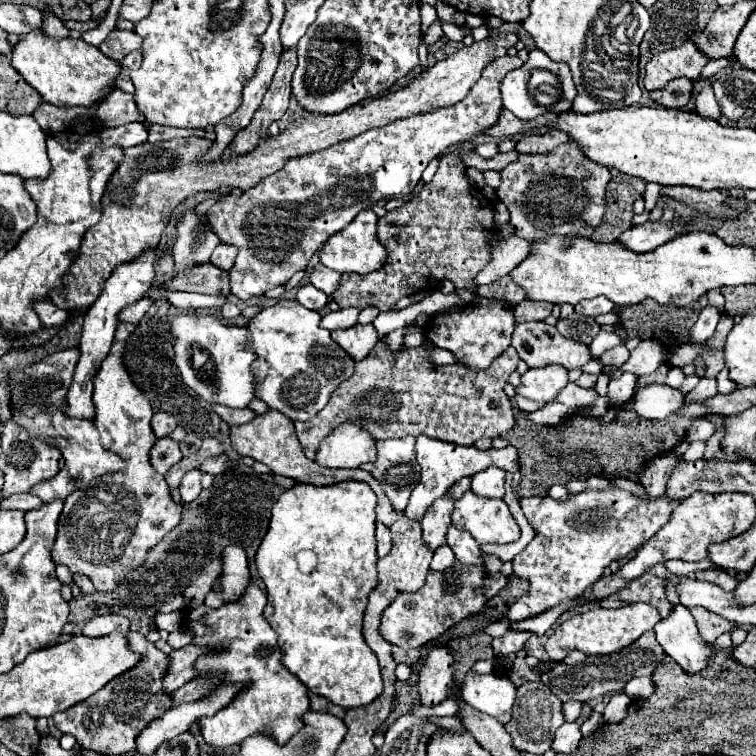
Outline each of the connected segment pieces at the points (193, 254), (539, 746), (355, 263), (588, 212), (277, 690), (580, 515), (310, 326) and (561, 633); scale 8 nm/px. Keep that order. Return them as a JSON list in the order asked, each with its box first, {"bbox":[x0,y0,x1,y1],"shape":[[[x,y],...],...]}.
[{"bbox":[172,206,220,272],"shape":[[[196,206],[186,208],[176,224],[176,240],[172,246],[174,272],[184,272],[210,262],[220,238],[208,224],[206,216],[196,214]]]},{"bbox":[506,682,564,754],"shape":[[[526,682],[516,692],[516,702],[512,706],[512,720],[506,724],[506,732],[512,736],[516,750],[544,754],[554,738],[554,732],[564,724],[560,698],[542,682]]]},{"bbox":[320,210,388,274],"shape":[[[364,210],[360,212],[352,224],[348,224],[346,228],[342,228],[340,232],[336,232],[322,248],[320,252],[320,260],[326,268],[336,270],[336,272],[356,272],[356,274],[370,274],[380,270],[386,260],[388,260],[388,252],[384,248],[384,244],[378,238],[378,216],[372,210]]]},{"bbox":[498,140,610,240],"shape":[[[570,140],[548,154],[520,154],[516,162],[500,172],[498,200],[510,212],[514,234],[526,240],[546,234],[590,236],[604,216],[604,192],[610,182],[606,166],[586,158],[582,148]]]},{"bbox":[184,580,310,748],"shape":[[[250,580],[240,600],[226,602],[218,608],[200,604],[184,616],[186,628],[192,632],[192,644],[206,648],[206,652],[194,662],[196,674],[200,678],[218,678],[218,684],[206,696],[212,696],[224,684],[244,684],[228,706],[218,710],[214,716],[198,720],[200,732],[212,748],[240,746],[254,734],[272,736],[276,744],[284,746],[304,728],[304,712],[310,712],[308,690],[280,664],[276,632],[272,632],[270,624],[262,616],[264,604],[264,590]]]},{"bbox":[508,488,682,622],"shape":[[[604,488],[604,490],[584,490],[570,494],[562,500],[554,498],[522,498],[520,506],[534,528],[534,540],[512,560],[514,574],[530,582],[530,590],[510,606],[508,618],[512,622],[538,616],[558,604],[572,602],[594,584],[602,570],[614,562],[630,556],[652,532],[670,518],[674,508],[682,500],[672,500],[670,496],[660,498],[640,498],[626,490]]]},{"bbox":[246,300,354,420],"shape":[[[278,300],[246,324],[252,350],[258,354],[256,394],[290,420],[310,420],[328,404],[334,388],[354,372],[354,360],[330,338],[328,330],[318,326],[320,320],[320,312],[304,308],[298,300]]]},{"bbox":[544,602,660,662],"shape":[[[634,602],[634,604],[624,604],[614,610],[604,610],[604,608],[592,608],[584,614],[576,614],[570,620],[562,622],[554,634],[546,640],[544,648],[550,656],[550,660],[560,662],[570,650],[582,650],[586,654],[612,654],[616,650],[622,650],[624,646],[632,644],[638,640],[644,632],[652,630],[660,622],[660,614],[654,606],[644,604],[644,602]]]}]

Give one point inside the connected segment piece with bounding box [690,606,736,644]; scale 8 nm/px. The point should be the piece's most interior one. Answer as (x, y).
(711, 625)

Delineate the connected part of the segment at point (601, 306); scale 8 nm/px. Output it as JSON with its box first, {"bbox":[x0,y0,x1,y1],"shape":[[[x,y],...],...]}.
{"bbox":[574,296,616,318],"shape":[[[596,296],[596,298],[590,298],[590,300],[582,300],[582,302],[576,304],[574,308],[576,308],[576,312],[594,318],[594,316],[600,316],[600,314],[608,314],[608,312],[612,312],[616,306],[614,306],[608,298],[604,298],[604,296]]]}

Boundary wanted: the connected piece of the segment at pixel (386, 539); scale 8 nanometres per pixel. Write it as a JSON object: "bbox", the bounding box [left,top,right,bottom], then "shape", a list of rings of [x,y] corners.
{"bbox":[376,522,392,558],"shape":[[[376,522],[376,540],[378,540],[378,556],[382,558],[392,548],[392,532],[382,522]]]}

